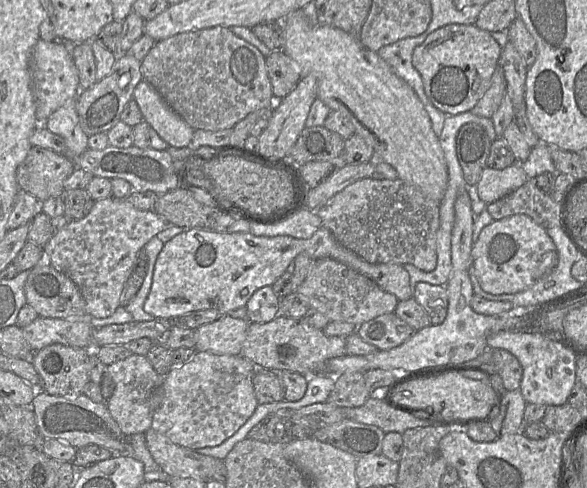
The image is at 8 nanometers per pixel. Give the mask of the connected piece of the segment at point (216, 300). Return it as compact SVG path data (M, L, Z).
M324 227L308 239L259 237L250 233L220 233L194 228L186 229L164 244L155 263L144 311L156 319L172 321L191 312L215 309L216 305L230 305L230 309L246 307L251 296L264 286L272 286L300 253L307 254L312 260L336 260L369 278L382 290L396 296L398 301L413 297L409 274L402 265L371 264L339 244Z

